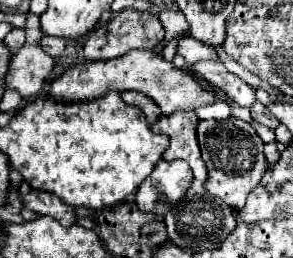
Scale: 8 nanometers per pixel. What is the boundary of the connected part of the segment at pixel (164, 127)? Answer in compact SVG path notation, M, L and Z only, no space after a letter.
M175 113L175 117L161 117L151 129L155 133L165 133L169 137L169 147L163 153L165 161L183 159L193 171L193 183L187 189L187 197L205 195L207 169L201 159L197 143L197 115L195 113Z

